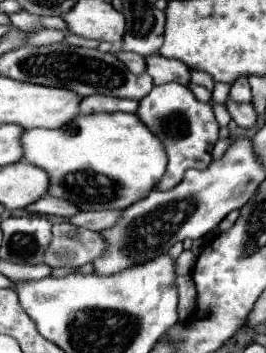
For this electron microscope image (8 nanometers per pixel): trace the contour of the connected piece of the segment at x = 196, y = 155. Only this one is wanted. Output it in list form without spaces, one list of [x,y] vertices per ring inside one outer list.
[[[165,83],[153,87],[153,91],[139,101],[137,115],[157,137],[161,137],[169,157],[167,171],[157,189],[171,189],[183,179],[187,169],[205,169],[211,163],[211,151],[219,139],[219,125],[211,105],[195,99],[195,95],[185,85]]]

